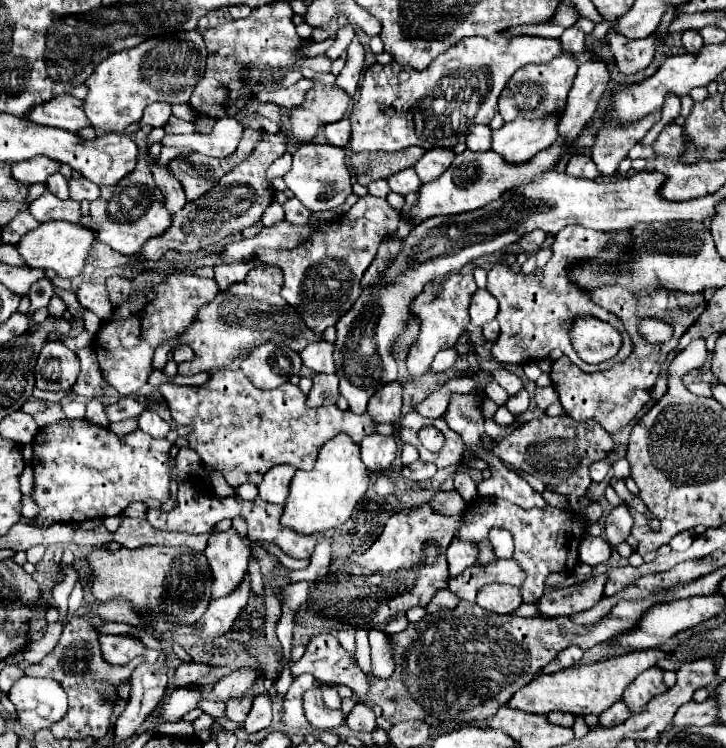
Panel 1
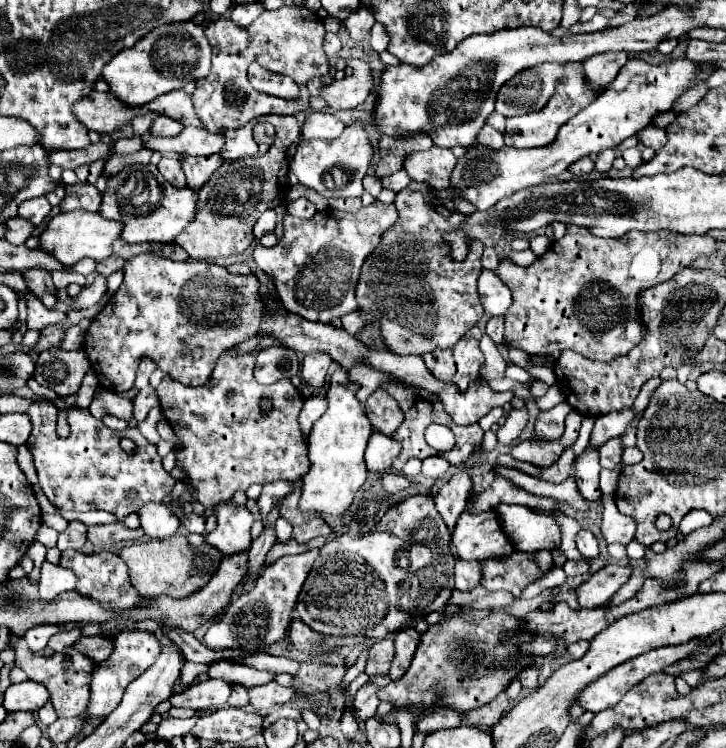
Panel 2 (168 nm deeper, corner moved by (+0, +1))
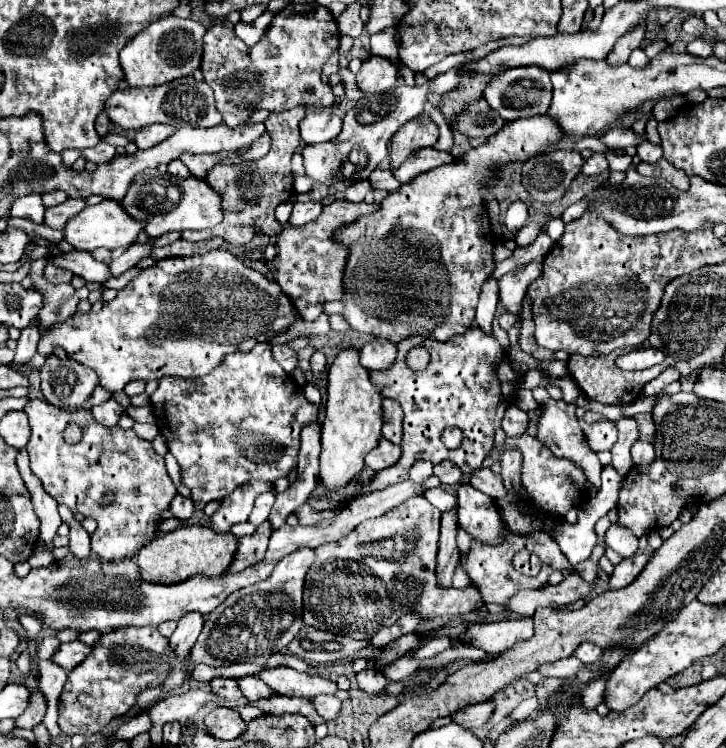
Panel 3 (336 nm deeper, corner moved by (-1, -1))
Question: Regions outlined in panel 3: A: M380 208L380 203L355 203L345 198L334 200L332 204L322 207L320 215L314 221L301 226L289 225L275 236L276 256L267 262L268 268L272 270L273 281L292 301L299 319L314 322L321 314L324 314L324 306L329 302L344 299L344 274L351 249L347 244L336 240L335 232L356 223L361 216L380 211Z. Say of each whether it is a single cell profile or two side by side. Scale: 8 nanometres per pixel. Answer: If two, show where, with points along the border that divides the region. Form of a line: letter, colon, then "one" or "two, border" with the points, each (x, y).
A: one

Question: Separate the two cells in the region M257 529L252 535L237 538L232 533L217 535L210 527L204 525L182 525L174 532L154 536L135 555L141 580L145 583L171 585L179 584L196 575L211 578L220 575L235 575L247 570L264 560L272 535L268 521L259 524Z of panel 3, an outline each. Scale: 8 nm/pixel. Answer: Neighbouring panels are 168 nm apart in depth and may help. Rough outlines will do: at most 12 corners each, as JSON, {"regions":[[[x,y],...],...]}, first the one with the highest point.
{"regions":[[[268,521],[252,535],[237,538],[224,576],[264,560],[272,530]],[[204,525],[153,537],[135,555],[141,580],[223,575],[237,537]]]}

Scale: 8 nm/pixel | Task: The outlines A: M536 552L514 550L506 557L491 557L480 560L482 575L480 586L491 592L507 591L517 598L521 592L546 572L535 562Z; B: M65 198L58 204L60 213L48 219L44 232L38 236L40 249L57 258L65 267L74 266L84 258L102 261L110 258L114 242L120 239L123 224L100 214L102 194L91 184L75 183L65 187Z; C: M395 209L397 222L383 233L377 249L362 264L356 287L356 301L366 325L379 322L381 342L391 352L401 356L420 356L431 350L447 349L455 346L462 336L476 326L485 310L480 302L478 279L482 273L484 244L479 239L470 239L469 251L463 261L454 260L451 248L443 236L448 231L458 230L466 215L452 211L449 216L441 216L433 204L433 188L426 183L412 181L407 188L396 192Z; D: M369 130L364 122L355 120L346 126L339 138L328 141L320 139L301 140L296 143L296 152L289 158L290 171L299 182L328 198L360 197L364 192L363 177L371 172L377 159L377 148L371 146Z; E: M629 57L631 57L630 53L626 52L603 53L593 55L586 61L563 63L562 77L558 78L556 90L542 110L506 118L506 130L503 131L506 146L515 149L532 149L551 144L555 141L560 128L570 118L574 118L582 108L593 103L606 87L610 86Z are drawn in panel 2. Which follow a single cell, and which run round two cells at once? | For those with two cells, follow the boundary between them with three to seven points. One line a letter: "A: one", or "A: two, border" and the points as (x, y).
A: one
B: two, border (99, 211), (79, 208), (60, 213)
C: one
D: one
E: two, border (583, 61), (583, 71), (586, 74), (587, 81), (593, 87), (605, 87)

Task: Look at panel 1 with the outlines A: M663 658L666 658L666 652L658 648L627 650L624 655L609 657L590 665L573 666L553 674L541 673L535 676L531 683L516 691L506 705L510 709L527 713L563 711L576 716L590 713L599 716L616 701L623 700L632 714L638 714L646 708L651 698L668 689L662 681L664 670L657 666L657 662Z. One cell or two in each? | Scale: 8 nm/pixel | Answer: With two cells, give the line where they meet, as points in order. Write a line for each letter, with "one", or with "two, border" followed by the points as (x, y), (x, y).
A: two, border (656, 666), (650, 666), (643, 670), (624, 689), (621, 695), (622, 699)

